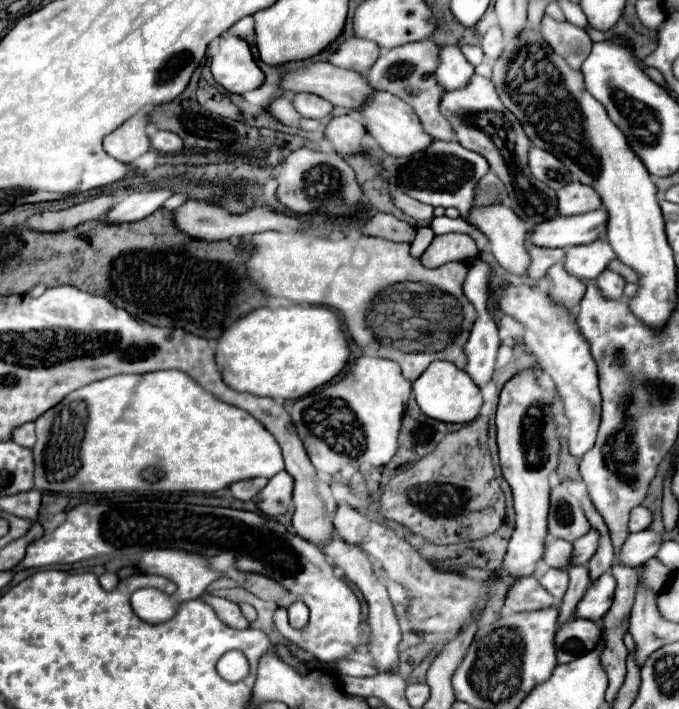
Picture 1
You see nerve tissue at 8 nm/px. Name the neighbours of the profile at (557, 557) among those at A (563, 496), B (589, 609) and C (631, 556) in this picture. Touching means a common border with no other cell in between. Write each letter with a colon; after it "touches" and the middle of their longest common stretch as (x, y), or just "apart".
A: touches (560, 538)
B: apart
C: apart

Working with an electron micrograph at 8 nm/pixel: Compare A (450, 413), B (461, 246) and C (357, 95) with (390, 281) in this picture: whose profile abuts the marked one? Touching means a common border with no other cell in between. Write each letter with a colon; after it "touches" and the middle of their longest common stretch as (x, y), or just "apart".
A: touches (439, 360)
B: touches (441, 265)
C: apart

